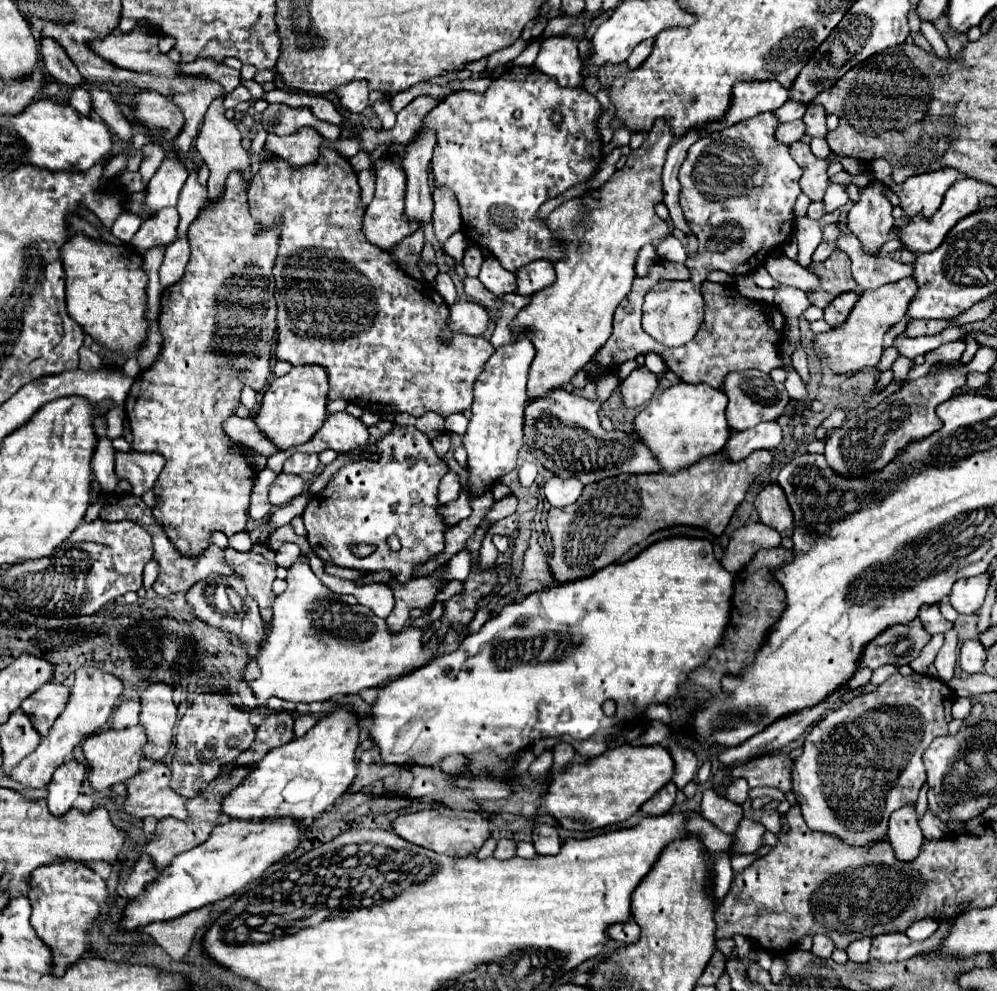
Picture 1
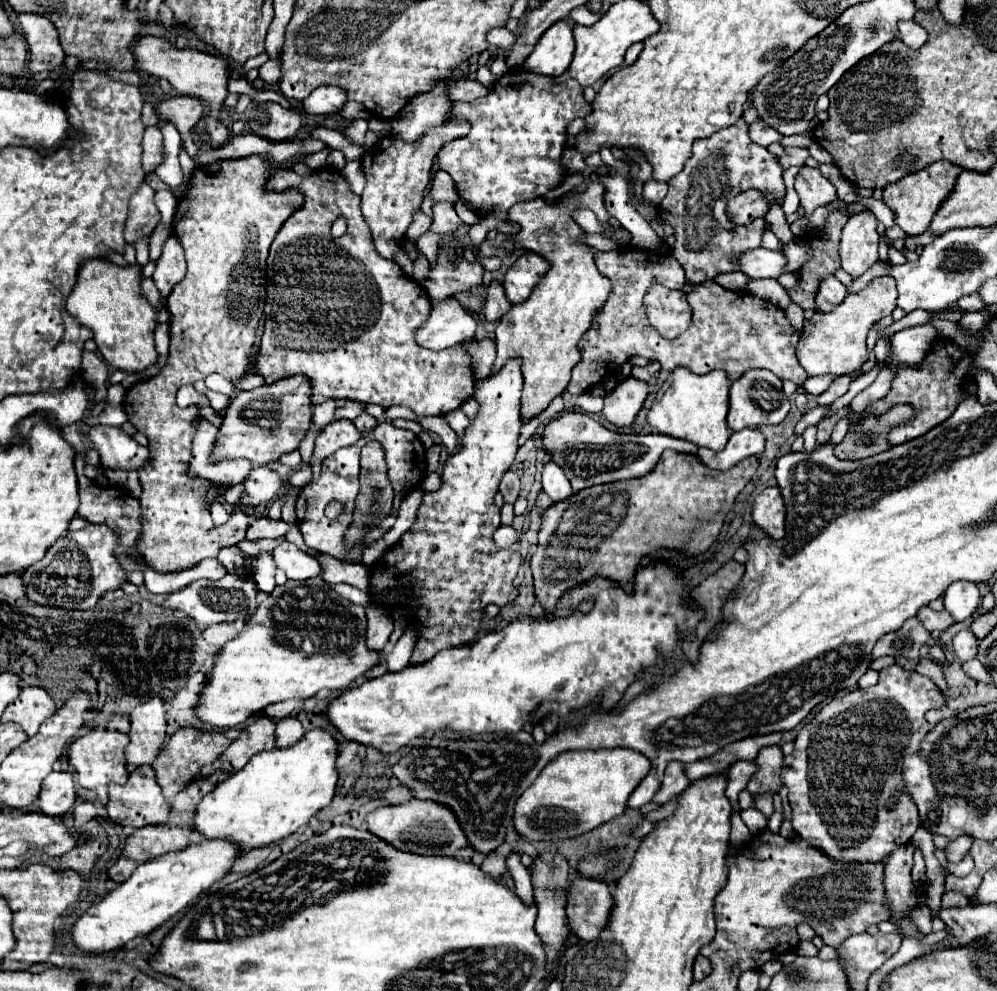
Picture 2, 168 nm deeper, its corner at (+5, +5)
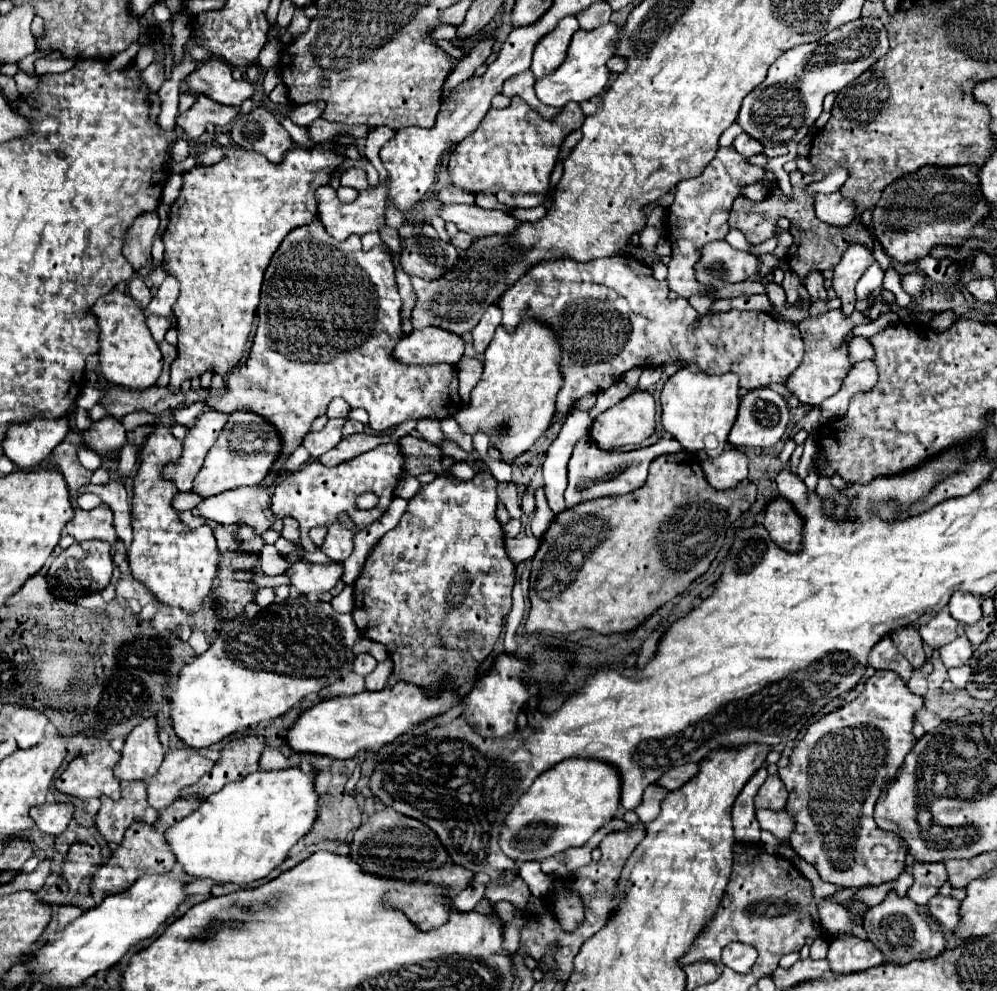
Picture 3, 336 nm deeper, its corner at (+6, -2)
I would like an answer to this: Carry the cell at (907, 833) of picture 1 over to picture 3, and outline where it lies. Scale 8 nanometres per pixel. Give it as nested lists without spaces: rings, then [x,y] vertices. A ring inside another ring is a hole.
[[[891,889],[879,905],[867,911],[863,927],[869,933],[869,941],[873,941],[877,949],[881,949],[889,963],[909,963],[921,957],[935,957],[945,949],[945,939],[939,925],[935,923],[933,933],[929,919],[925,919],[919,911],[921,909],[913,901],[905,901],[903,897],[897,895],[895,889]]]

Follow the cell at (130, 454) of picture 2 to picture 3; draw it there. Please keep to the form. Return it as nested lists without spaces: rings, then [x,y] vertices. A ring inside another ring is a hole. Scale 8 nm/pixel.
[[[107,415],[83,433],[83,443],[97,455],[109,459],[113,453],[119,453],[123,445],[127,445],[125,429],[119,419]]]

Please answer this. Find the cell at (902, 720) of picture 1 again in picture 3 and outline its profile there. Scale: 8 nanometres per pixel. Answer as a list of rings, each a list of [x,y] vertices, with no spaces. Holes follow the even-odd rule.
[[[875,671],[857,699],[807,729],[789,765],[777,771],[789,793],[787,813],[795,819],[791,847],[815,865],[823,881],[861,889],[895,881],[903,873],[907,849],[901,849],[901,837],[877,827],[873,809],[917,741],[913,725],[921,709],[923,697],[915,695],[897,673]]]

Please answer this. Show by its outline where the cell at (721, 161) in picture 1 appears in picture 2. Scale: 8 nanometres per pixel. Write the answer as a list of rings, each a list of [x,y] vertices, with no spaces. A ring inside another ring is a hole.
[[[738,120],[736,124],[718,130],[710,138],[696,142],[692,158],[686,162],[684,170],[668,182],[668,194],[658,208],[662,222],[674,228],[676,254],[672,246],[672,256],[676,256],[686,272],[686,282],[692,286],[714,280],[718,274],[738,270],[732,258],[760,246],[766,222],[760,218],[746,226],[730,222],[726,216],[726,204],[730,198],[744,190],[758,188],[760,192],[776,194],[776,204],[782,204],[786,194],[778,158],[770,156],[764,146],[750,142],[746,130],[748,124]]]

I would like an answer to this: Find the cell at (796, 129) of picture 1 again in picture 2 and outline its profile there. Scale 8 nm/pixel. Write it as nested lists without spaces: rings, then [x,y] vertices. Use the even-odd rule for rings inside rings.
[[[762,120],[752,122],[750,128],[748,128],[748,134],[750,134],[750,140],[754,144],[760,144],[760,146],[768,146],[768,144],[774,144],[774,142],[782,140],[782,136],[774,128],[762,124]]]

